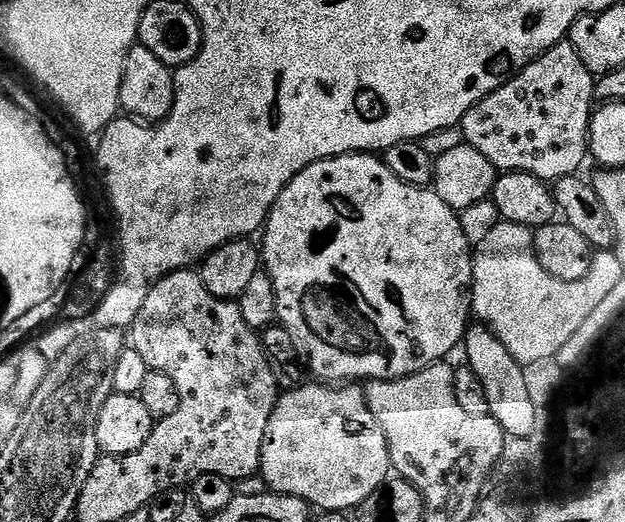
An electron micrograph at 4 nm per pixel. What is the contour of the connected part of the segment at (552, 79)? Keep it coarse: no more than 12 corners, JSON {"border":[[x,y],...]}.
{"border":[[570,40],[480,99],[465,144],[553,183],[588,161],[596,77]]}

